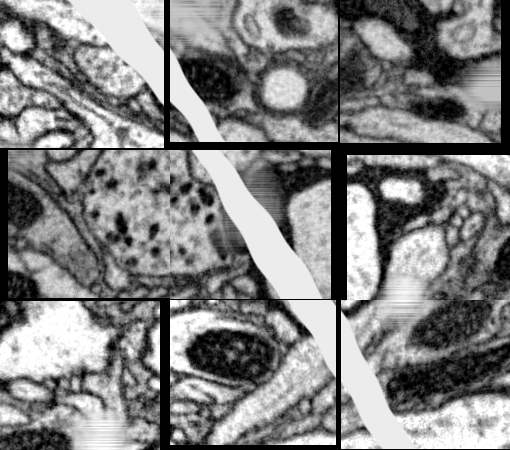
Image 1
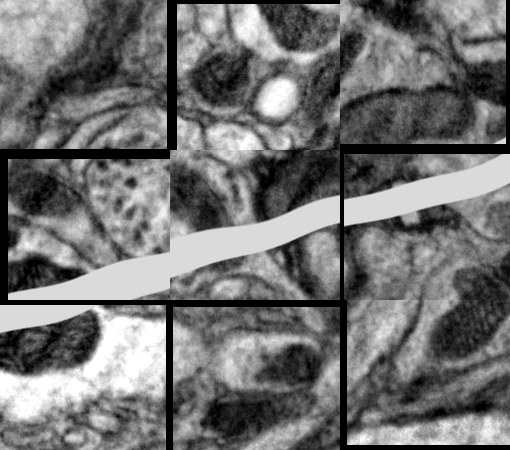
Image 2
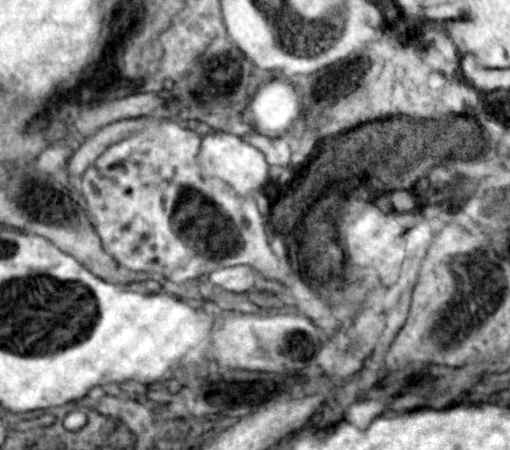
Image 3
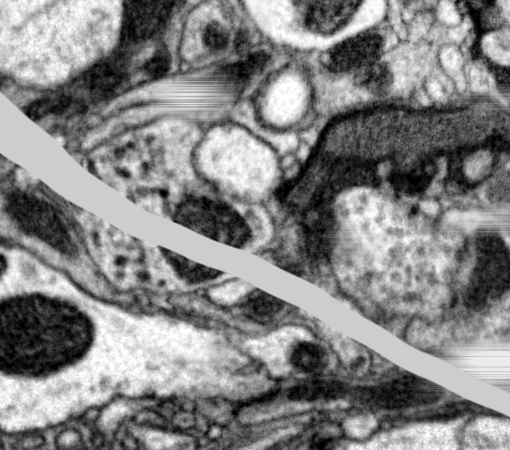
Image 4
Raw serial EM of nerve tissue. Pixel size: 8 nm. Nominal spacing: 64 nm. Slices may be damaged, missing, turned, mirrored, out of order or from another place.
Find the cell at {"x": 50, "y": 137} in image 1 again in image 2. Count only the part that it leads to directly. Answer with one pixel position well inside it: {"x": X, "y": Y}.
{"x": 49, "y": 141}

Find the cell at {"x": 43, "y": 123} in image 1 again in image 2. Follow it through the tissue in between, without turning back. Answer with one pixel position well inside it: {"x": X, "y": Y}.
{"x": 93, "y": 104}

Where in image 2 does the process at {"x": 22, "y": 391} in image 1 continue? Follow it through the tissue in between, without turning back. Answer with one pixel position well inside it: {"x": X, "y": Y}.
{"x": 102, "y": 422}

